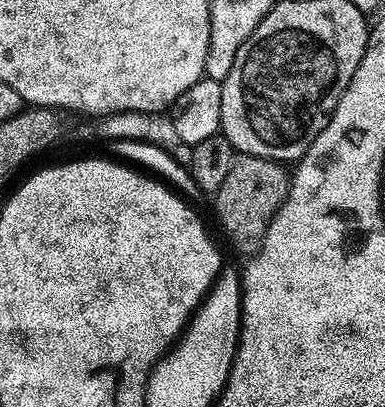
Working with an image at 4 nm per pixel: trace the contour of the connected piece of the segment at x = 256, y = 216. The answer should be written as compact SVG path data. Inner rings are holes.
M235 155L232 170L228 170L220 190L213 193L214 212L226 231L226 236L245 254L257 253L262 239L290 188L290 176L281 163L259 156Z

